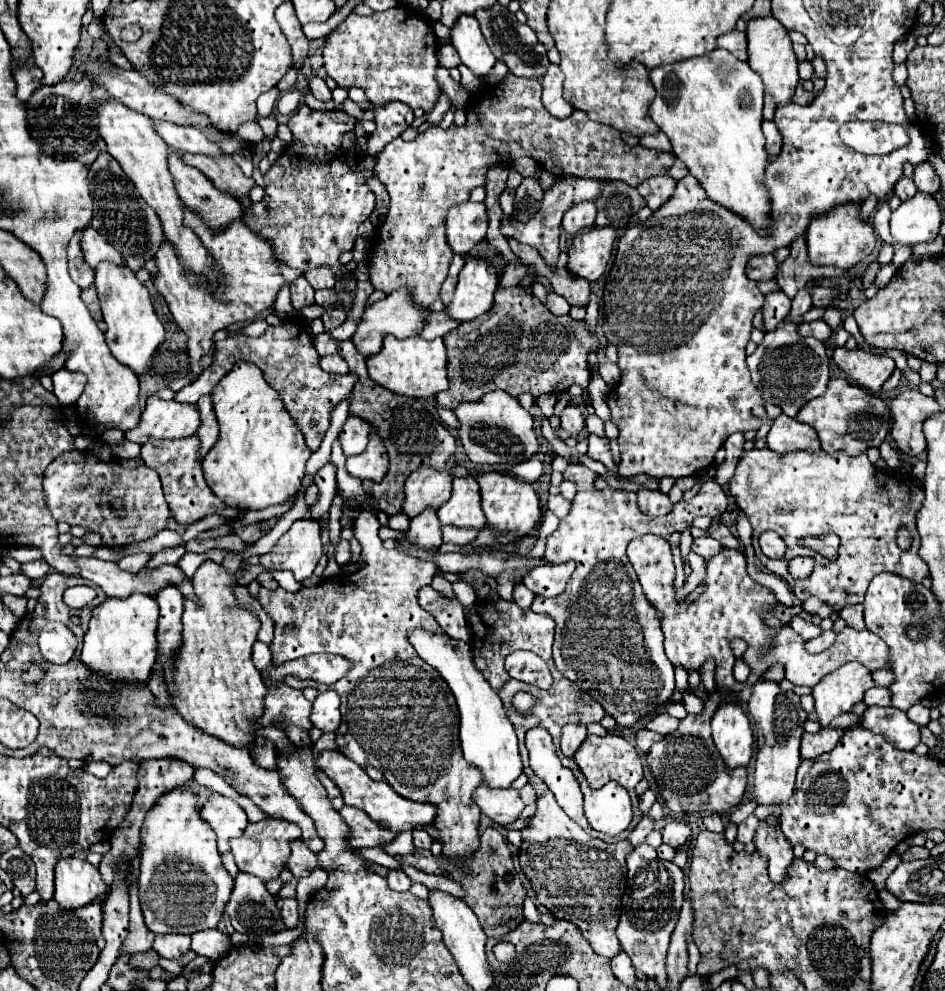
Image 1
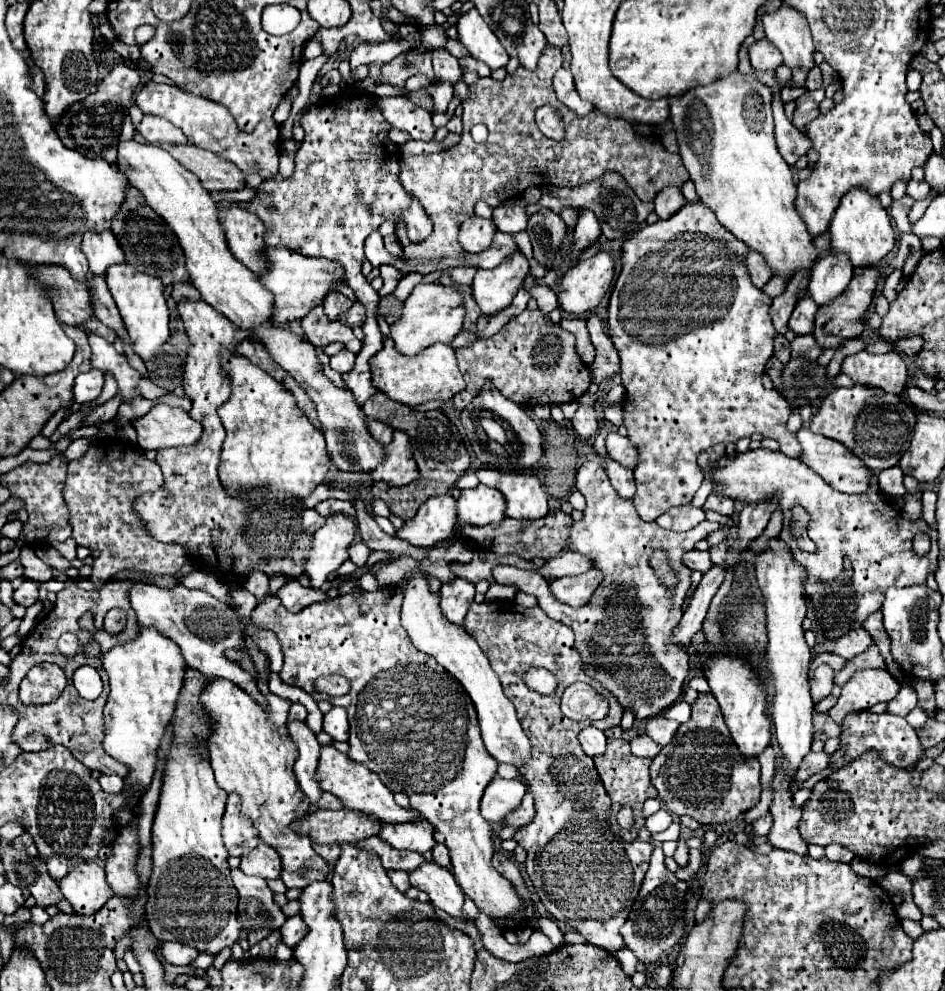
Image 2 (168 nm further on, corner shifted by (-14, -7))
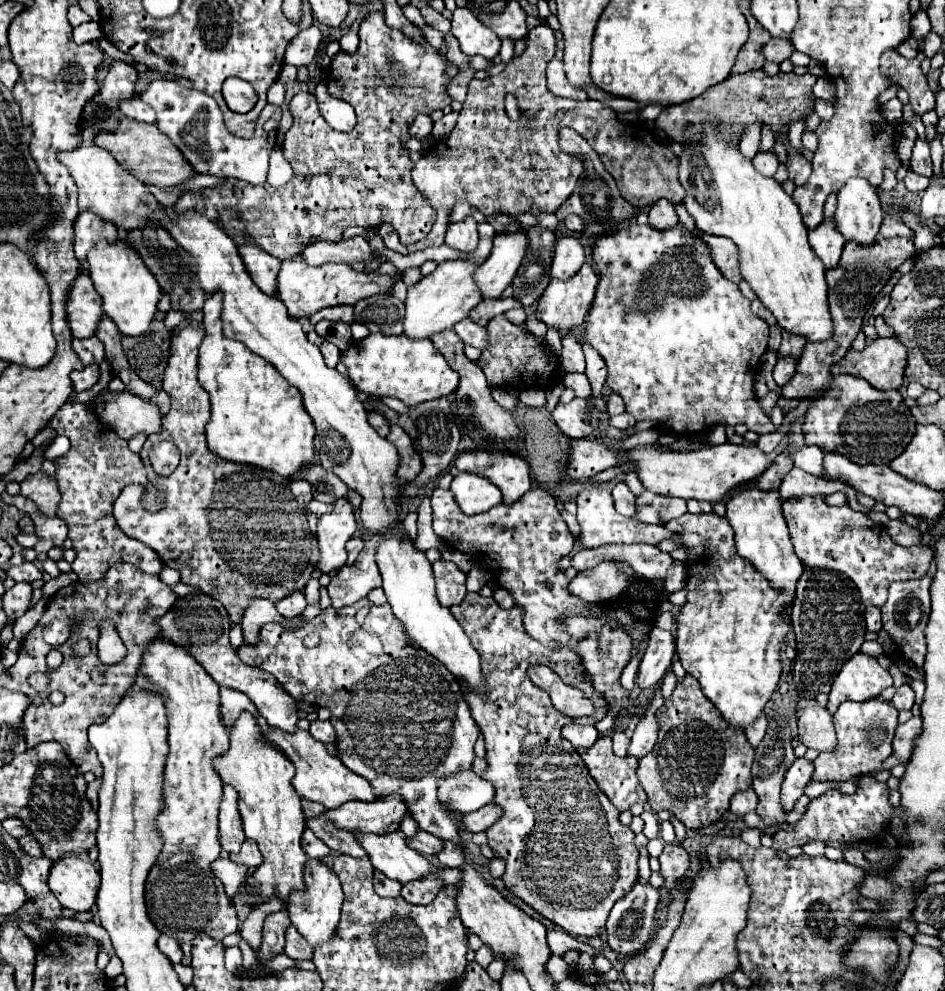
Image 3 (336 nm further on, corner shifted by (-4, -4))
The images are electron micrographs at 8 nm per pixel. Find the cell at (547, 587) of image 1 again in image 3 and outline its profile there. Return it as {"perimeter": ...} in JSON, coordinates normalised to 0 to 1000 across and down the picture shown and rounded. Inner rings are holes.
{"perimeter":[[[649,566],[613,576],[600,590],[602,598],[619,608],[644,608],[653,604],[653,600],[657,600],[661,592],[666,592],[666,588],[661,588],[661,580],[653,576],[653,570]]]}

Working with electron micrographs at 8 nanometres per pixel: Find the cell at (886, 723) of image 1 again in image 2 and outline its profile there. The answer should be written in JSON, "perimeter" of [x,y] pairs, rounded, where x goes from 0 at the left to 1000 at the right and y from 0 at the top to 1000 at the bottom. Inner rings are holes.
{"perimeter":[[[913,716],[913,718],[898,720],[892,727],[892,739],[890,739],[888,747],[890,747],[890,753],[886,759],[879,761],[879,767],[877,767],[877,775],[881,779],[901,771],[903,765],[909,765],[917,757],[928,759],[939,771],[951,773],[951,775],[962,775],[964,771],[968,771],[977,763],[977,755],[972,751],[968,735],[956,723],[945,723],[939,718],[937,720],[924,720],[924,718]]]}

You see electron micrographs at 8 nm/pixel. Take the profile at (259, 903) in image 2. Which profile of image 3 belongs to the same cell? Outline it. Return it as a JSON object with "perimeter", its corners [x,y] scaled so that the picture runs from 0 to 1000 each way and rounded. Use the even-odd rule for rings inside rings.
{"perimeter":[[[232,865],[232,867],[228,867],[228,869],[223,871],[223,877],[225,877],[225,881],[236,889],[238,901],[240,901],[242,907],[249,907],[251,903],[255,903],[257,891],[259,891],[259,887],[261,887],[261,877],[259,877],[259,875],[247,871],[244,867],[234,867],[234,865]]]}

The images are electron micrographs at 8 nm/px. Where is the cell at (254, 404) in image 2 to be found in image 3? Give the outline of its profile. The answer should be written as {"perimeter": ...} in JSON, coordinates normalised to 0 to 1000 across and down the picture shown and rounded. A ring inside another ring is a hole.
{"perimeter":[[[234,298],[217,302],[217,342],[211,348],[211,386],[223,399],[219,451],[247,467],[261,467],[297,481],[310,481],[333,461],[333,431],[321,413],[319,399],[293,372],[266,356],[257,346],[244,344],[234,334]]]}

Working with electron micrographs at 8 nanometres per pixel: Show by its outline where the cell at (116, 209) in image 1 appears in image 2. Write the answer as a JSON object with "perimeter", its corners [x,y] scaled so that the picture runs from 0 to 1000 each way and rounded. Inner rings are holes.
{"perimeter":[[[141,188],[134,190],[134,200],[132,200],[128,212],[124,214],[124,218],[120,220],[117,232],[120,232],[122,240],[126,242],[126,248],[130,250],[132,260],[139,268],[143,268],[145,272],[151,272],[158,279],[170,281],[170,285],[175,289],[185,287],[185,285],[200,285],[194,252],[192,252],[183,232],[168,216],[164,216],[156,208],[151,196],[145,190],[141,190]]]}

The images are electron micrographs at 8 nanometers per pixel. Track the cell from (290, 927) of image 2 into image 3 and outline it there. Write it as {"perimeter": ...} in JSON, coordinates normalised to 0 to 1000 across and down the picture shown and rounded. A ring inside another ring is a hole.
{"perimeter":[[[306,933],[302,939],[302,964],[306,964],[308,968],[329,968],[331,962],[327,960],[327,952],[323,952],[323,948],[319,946],[319,941],[314,939],[314,935]]]}

